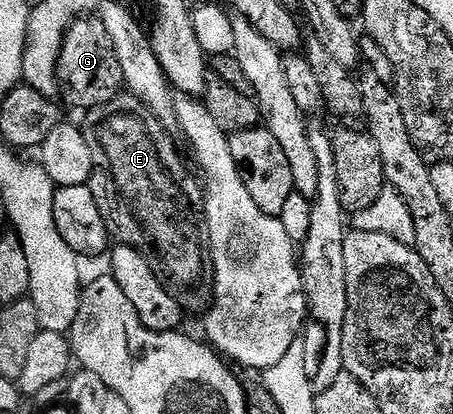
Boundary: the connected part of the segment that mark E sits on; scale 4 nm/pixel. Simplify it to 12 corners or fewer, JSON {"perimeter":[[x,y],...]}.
{"perimeter":[[126,91],[81,121],[118,244],[188,314],[215,295],[205,193]]}

